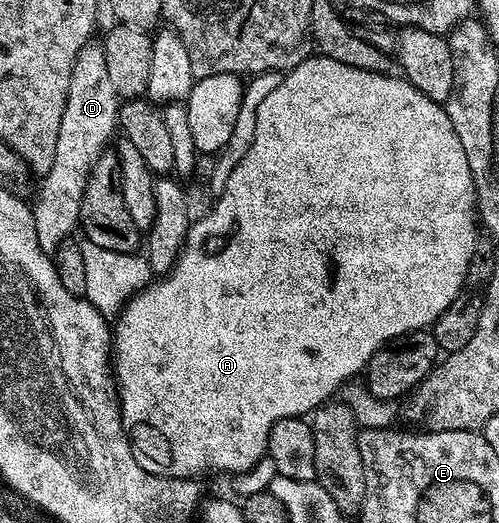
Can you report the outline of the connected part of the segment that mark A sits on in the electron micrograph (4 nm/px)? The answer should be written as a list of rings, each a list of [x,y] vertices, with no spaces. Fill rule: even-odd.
[[[312,55],[305,58],[297,67],[287,70],[283,82],[261,102],[261,107],[257,107],[253,143],[249,143],[249,151],[245,151],[241,163],[233,167],[233,175],[229,175],[225,187],[218,190],[216,197],[219,198],[216,199],[215,206],[200,221],[199,218],[192,220],[191,230],[187,233],[183,250],[180,251],[171,272],[152,280],[146,289],[135,294],[117,314],[117,320],[113,325],[113,376],[119,398],[119,415],[123,419],[125,430],[136,429],[139,432],[136,437],[135,435],[133,437],[135,459],[145,472],[152,473],[154,477],[195,479],[200,476],[198,473],[207,473],[210,469],[216,469],[219,473],[243,473],[246,469],[253,468],[259,460],[264,460],[269,431],[273,423],[290,417],[314,414],[320,405],[334,398],[331,396],[342,387],[343,381],[357,376],[358,373],[360,376],[366,370],[369,359],[378,349],[390,346],[392,342],[404,337],[406,333],[417,333],[434,326],[437,318],[454,306],[451,304],[458,299],[459,292],[463,289],[463,280],[467,277],[467,268],[470,267],[471,260],[475,257],[475,225],[477,229],[475,180],[469,171],[469,159],[465,159],[465,151],[461,151],[461,139],[457,139],[453,131],[453,123],[449,119],[446,108],[440,102],[429,99],[421,91],[414,89],[402,76],[361,71],[357,67],[345,67],[345,63],[337,63],[337,59]]]

